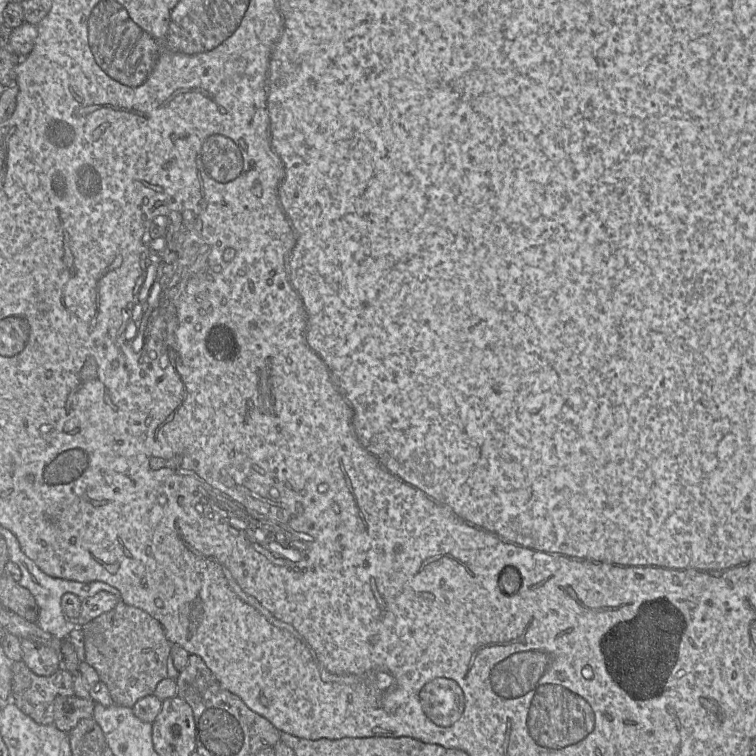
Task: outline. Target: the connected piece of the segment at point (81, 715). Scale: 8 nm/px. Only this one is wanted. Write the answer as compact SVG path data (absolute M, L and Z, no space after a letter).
M58 696L54 700L53 725L68 733L76 727L80 720L93 717L95 702L89 699Z

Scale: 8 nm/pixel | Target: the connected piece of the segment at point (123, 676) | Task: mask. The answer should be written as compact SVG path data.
M122 600L114 609L94 618L81 627L84 634L85 662L93 667L106 684L113 704L132 708L141 698L154 693L158 683L167 678L167 659L172 644L155 618L147 612L125 604Z

